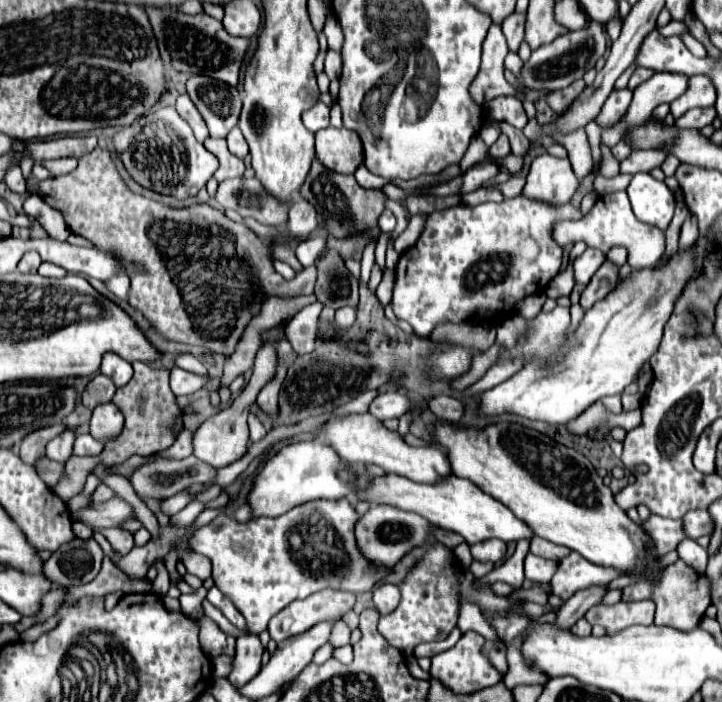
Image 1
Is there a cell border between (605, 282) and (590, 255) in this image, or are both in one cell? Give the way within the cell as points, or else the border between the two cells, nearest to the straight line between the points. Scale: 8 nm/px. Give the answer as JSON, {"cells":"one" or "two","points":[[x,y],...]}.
{"cells":"two","points":[[586,285],[591,281],[591,278],[595,275],[595,272],[599,270],[599,268],[603,265],[603,262],[605,262],[606,259]]}

